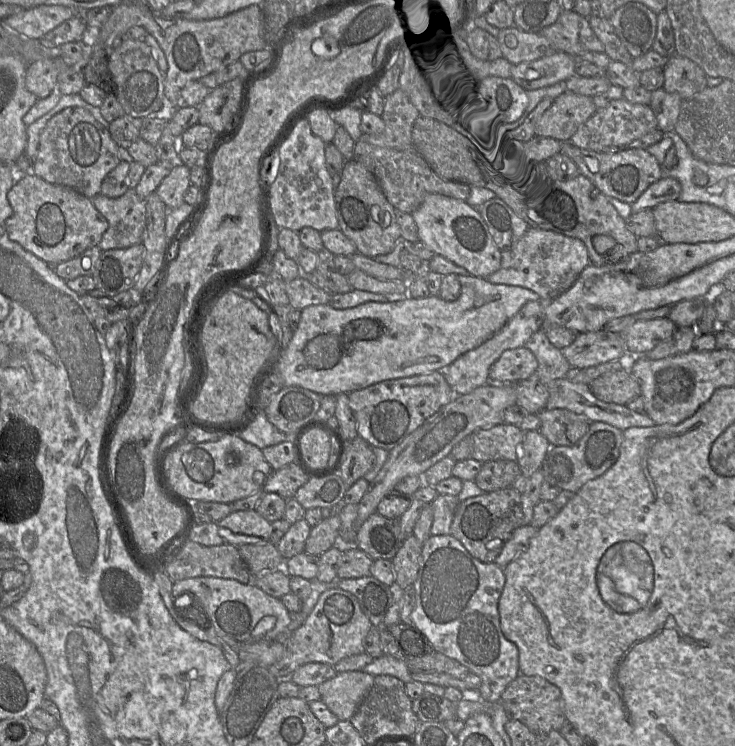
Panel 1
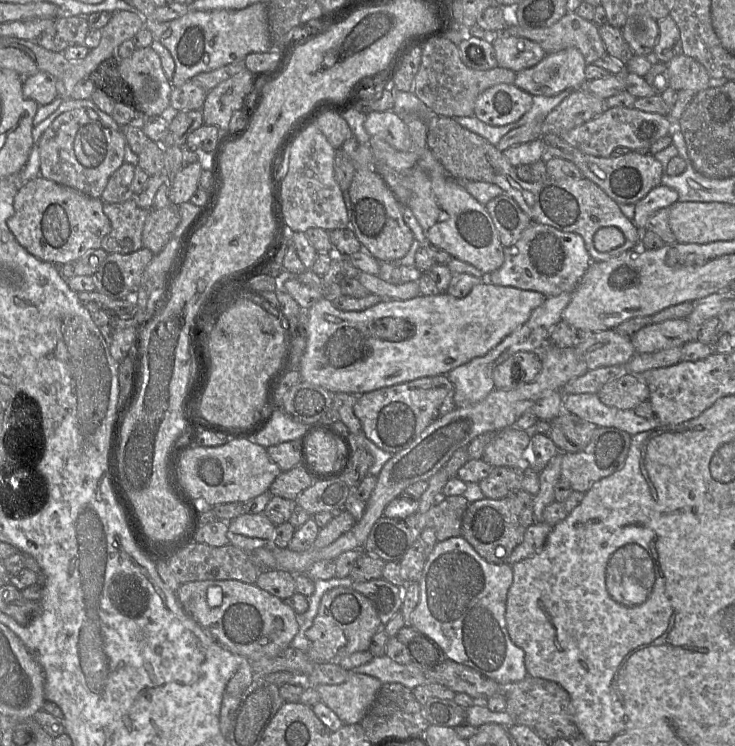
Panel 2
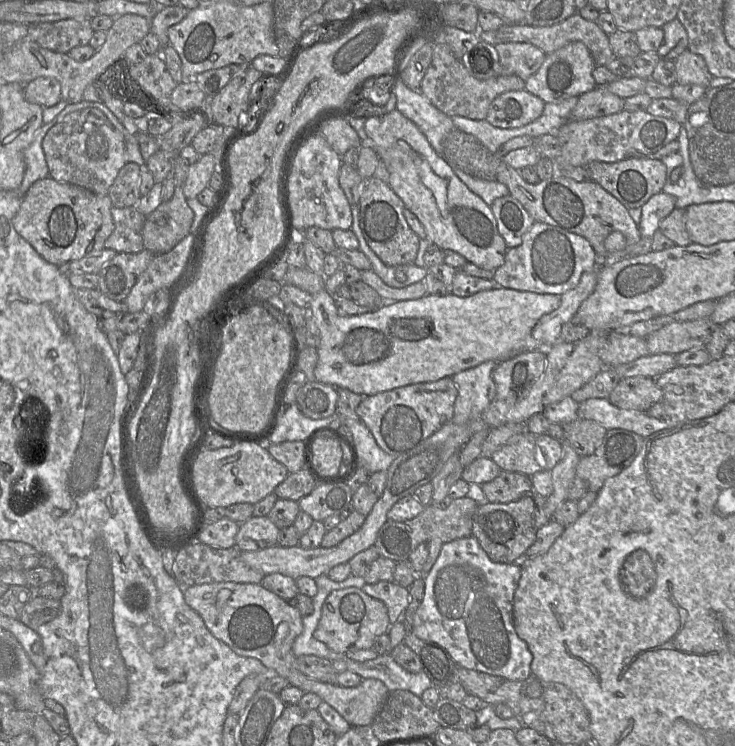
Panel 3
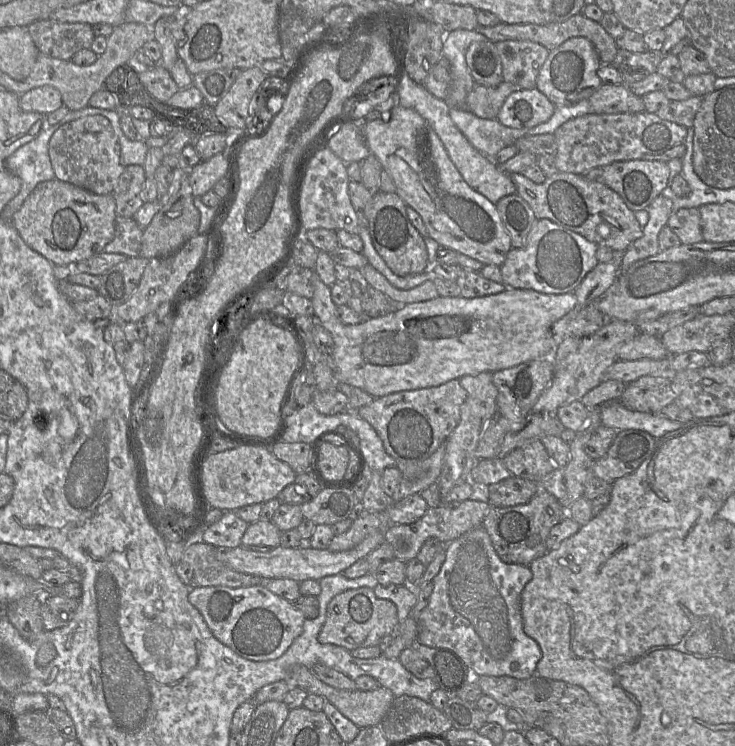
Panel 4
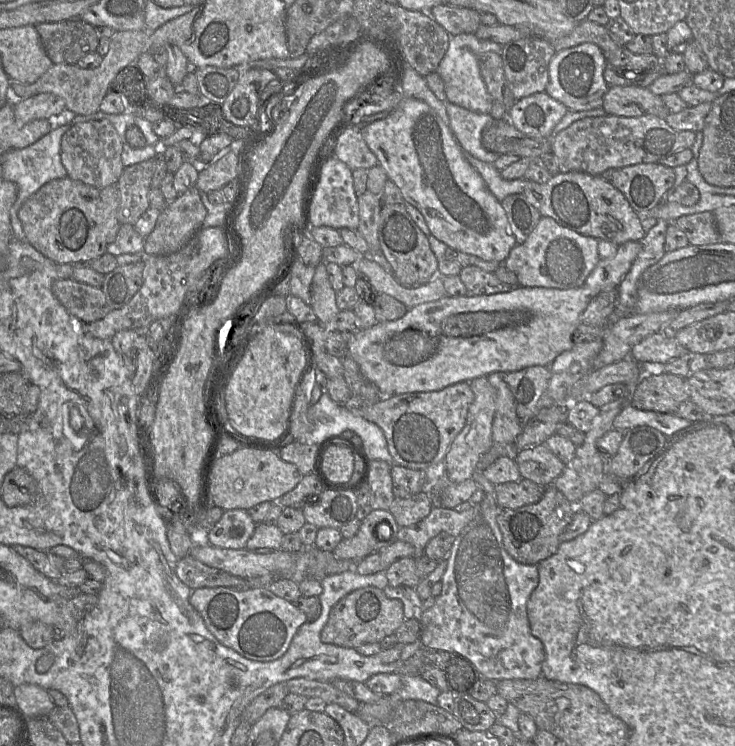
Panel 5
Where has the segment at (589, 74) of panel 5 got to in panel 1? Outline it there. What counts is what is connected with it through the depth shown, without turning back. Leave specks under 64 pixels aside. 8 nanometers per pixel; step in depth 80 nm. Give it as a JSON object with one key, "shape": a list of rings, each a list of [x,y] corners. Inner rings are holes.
{"shape":[[[554,52],[542,59],[517,64],[511,68],[510,78],[525,91],[537,90],[565,82],[575,75],[574,56]]]}

